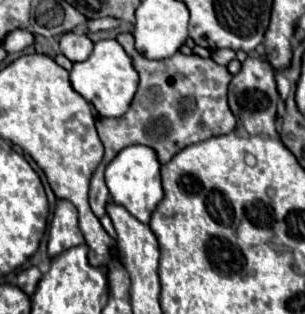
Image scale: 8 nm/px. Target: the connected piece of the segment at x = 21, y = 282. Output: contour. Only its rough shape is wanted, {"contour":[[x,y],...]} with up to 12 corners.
{"contour":[[38,268],[18,274],[16,286],[32,296],[42,278]]}

